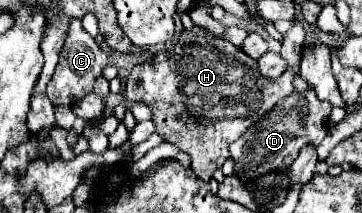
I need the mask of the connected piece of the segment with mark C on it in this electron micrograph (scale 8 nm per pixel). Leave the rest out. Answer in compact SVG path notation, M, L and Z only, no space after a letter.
M69 19L67 27L67 39L59 55L57 69L47 83L47 95L53 105L63 105L63 107L73 107L79 103L87 93L93 91L93 83L97 77L101 77L103 69L107 67L107 53L103 53L97 45L97 41L81 27L81 19Z

